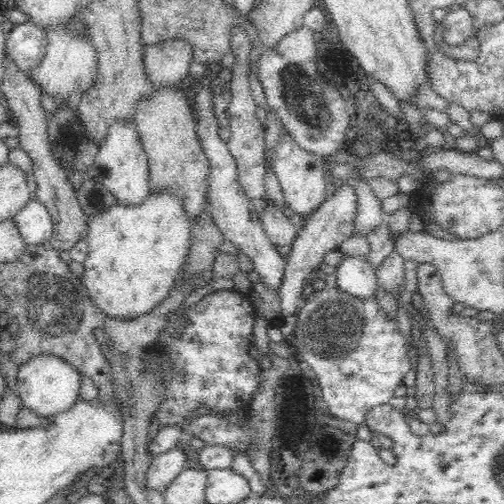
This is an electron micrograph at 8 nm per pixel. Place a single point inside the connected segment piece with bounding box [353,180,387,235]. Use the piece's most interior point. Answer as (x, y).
(369, 215)

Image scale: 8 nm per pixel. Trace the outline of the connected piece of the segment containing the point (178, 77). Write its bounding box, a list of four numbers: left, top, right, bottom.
[144,38,192,89]

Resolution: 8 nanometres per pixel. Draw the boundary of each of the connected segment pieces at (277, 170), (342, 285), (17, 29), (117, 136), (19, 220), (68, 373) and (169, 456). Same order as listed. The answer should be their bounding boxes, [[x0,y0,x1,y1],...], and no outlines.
[[273,132,326,215],[336,248,377,298],[5,21,46,74],[86,120,150,206],[13,198,53,246],[15,356,81,418],[146,446,189,493]]

